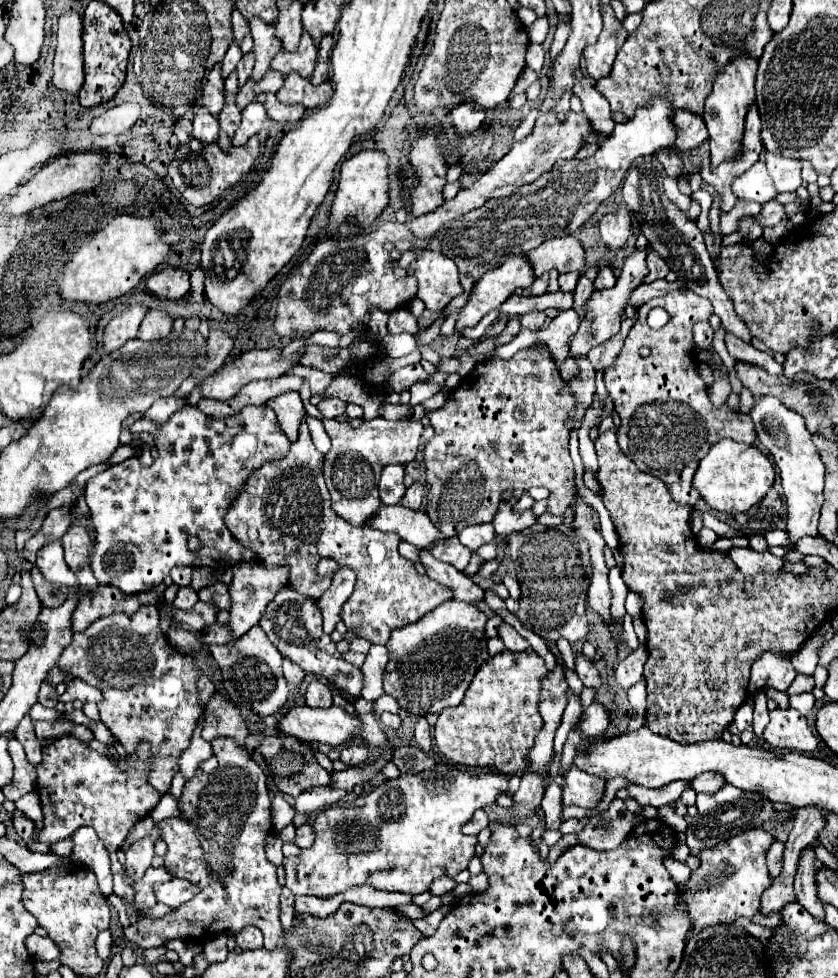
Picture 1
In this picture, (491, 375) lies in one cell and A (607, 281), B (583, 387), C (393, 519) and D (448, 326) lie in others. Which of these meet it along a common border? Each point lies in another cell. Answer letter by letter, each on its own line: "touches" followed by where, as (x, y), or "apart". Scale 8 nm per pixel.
A: apart
B: touches (574, 404)
C: touches (433, 523)
D: apart

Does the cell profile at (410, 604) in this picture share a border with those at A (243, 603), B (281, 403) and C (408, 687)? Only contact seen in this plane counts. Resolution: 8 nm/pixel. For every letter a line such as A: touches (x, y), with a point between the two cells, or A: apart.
A: touches (275, 565)
B: touches (298, 431)
C: touches (418, 620)

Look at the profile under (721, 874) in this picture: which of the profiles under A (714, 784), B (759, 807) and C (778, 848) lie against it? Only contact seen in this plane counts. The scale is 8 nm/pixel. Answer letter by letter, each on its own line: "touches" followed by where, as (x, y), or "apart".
A: apart
B: touches (732, 836)
C: touches (766, 861)

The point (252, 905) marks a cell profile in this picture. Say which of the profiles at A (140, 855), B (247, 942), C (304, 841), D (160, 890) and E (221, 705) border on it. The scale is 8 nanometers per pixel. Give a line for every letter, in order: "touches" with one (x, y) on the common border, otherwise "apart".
A: touches (160, 831)
B: touches (257, 928)
C: apart
D: touches (190, 883)
E: touches (228, 737)

